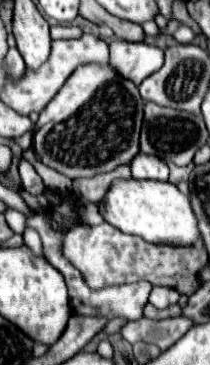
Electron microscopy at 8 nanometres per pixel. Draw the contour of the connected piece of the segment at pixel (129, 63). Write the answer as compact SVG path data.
M112 40L110 42L110 66L122 78L140 84L144 78L160 70L164 62L164 52L148 42L124 42Z

